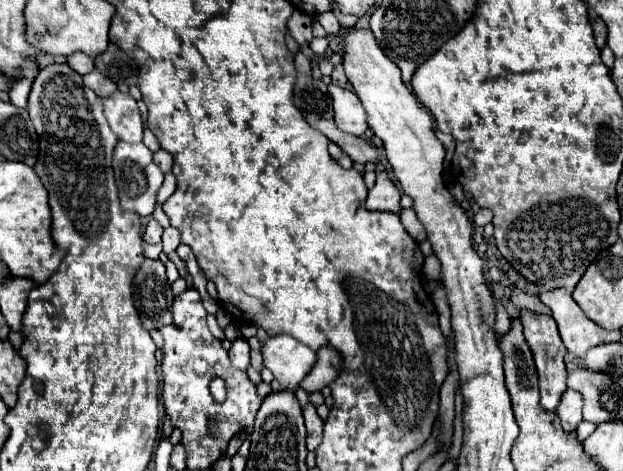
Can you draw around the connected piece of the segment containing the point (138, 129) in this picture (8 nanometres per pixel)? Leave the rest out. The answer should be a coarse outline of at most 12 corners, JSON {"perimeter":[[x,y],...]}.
{"perimeter":[[131,94],[105,98],[105,118],[119,140],[143,140]]}

